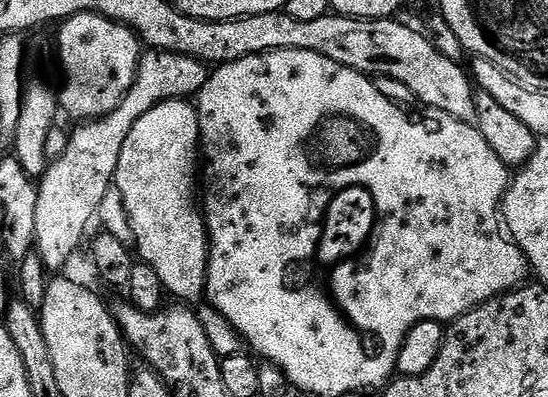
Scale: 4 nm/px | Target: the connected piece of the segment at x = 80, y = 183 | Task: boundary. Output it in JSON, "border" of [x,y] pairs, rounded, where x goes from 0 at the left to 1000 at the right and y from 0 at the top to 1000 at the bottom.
{"border":[[[270,123],[255,144],[246,199],[217,254],[217,267],[184,297],[139,315],[144,320],[128,330],[119,383],[111,383],[111,393],[88,416],[86,431],[69,451],[64,481],[60,615],[88,683],[113,683],[126,645],[153,617],[151,577],[164,564],[166,549],[170,559],[195,481],[204,476],[221,373],[235,332],[243,332],[243,312],[250,312],[250,302],[257,302],[257,292],[286,262],[341,252],[361,239],[380,194],[380,169],[358,146]]]}

